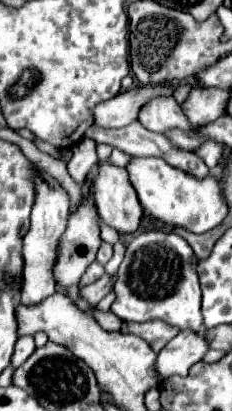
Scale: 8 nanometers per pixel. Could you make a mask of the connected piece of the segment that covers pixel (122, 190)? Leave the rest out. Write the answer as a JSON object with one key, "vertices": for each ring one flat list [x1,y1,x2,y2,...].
{"vertices":[[103,162,93,176,93,198,99,212,99,218,115,228,119,234,133,234,141,226,143,220,143,206,139,206,139,198,135,198,135,190,127,178,127,170,113,166,111,162]]}

